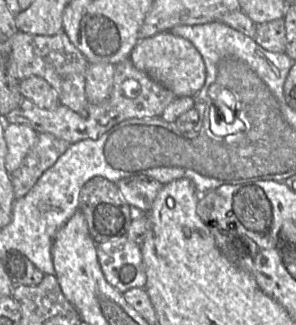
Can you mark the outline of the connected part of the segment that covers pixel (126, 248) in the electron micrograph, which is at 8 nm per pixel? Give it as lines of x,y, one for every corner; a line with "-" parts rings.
126,235
96,245
103,275
119,293
132,288
144,288
146,274
140,245

